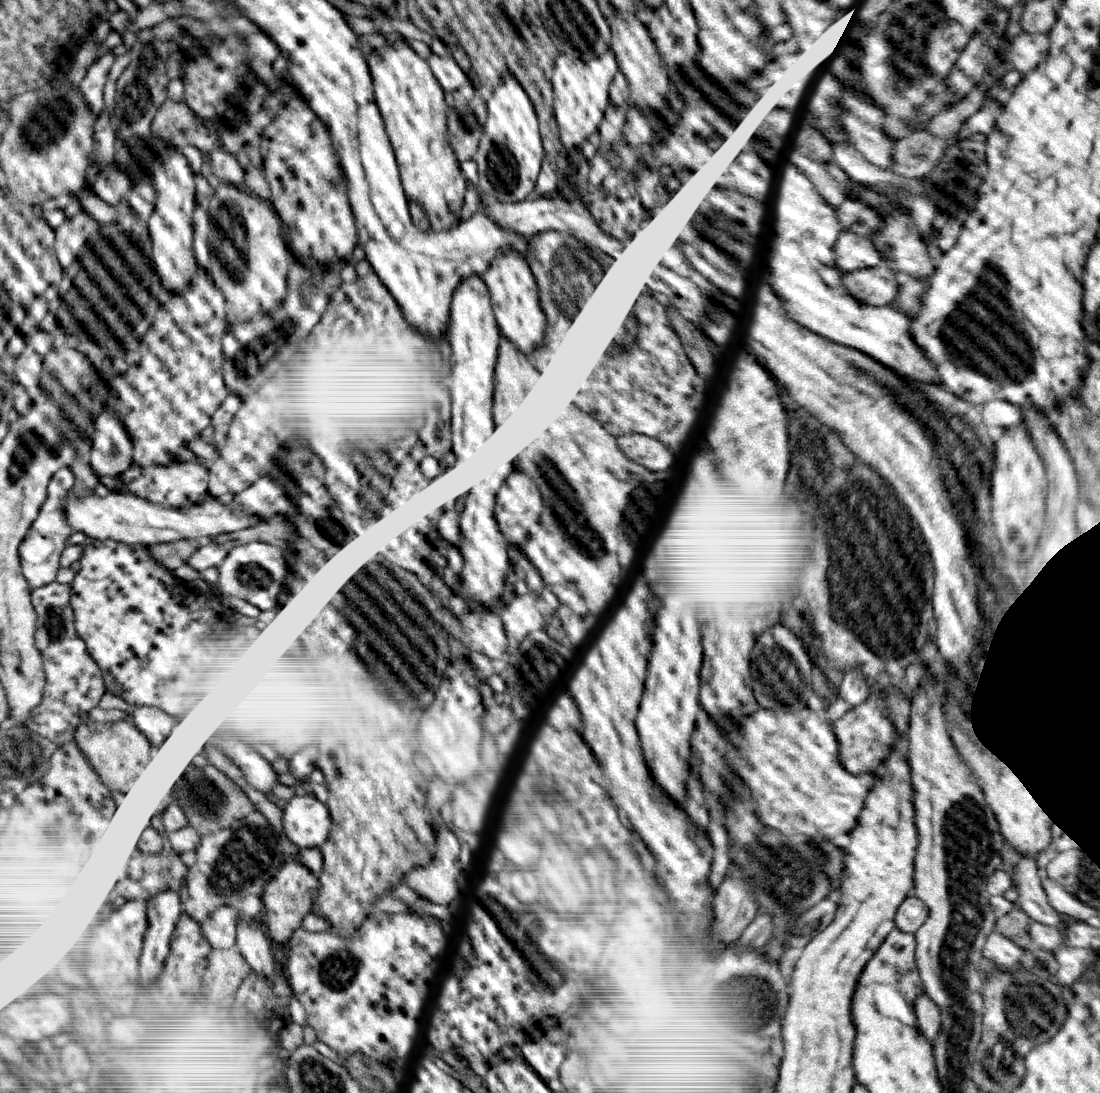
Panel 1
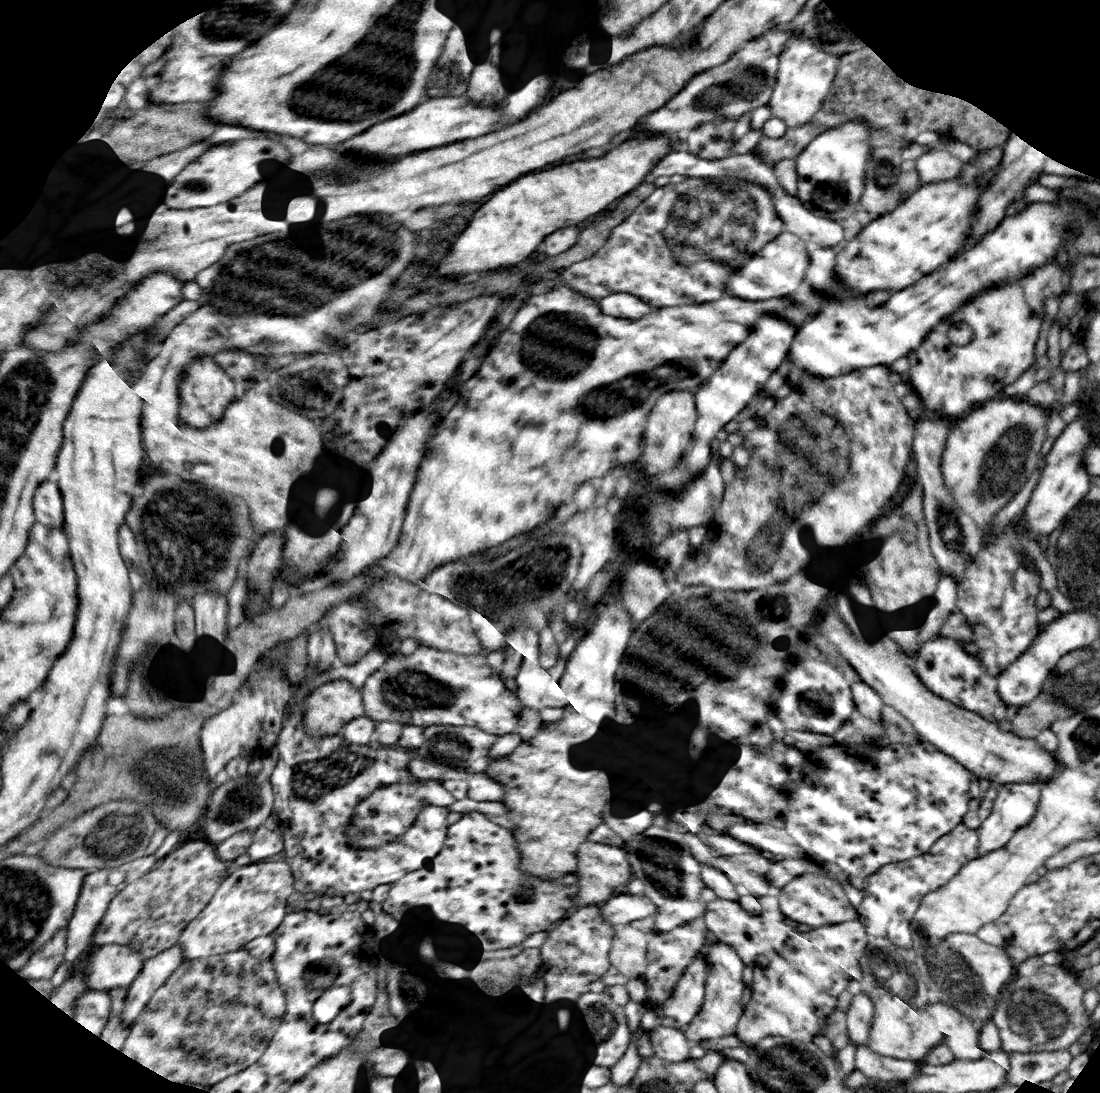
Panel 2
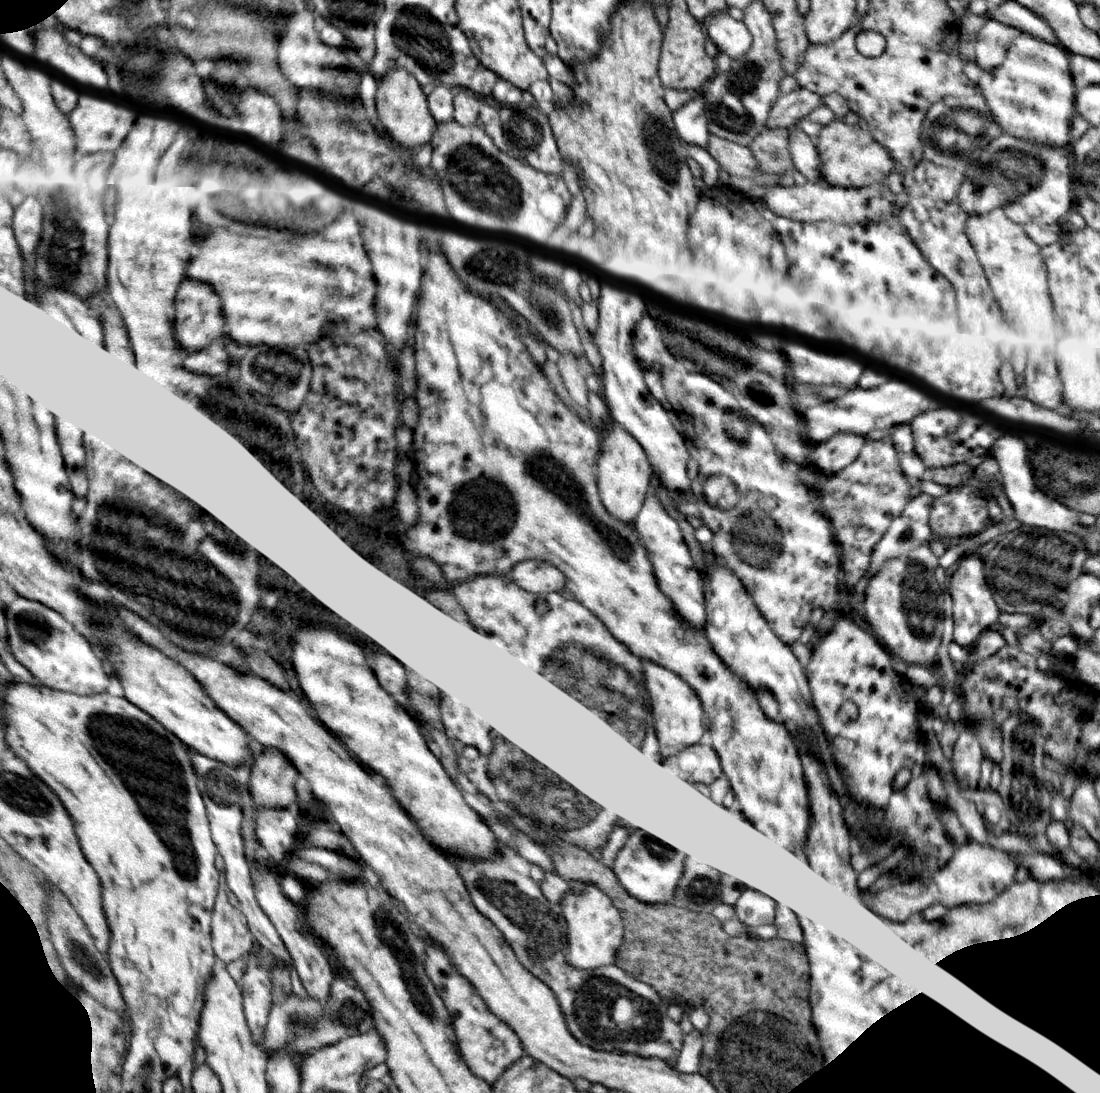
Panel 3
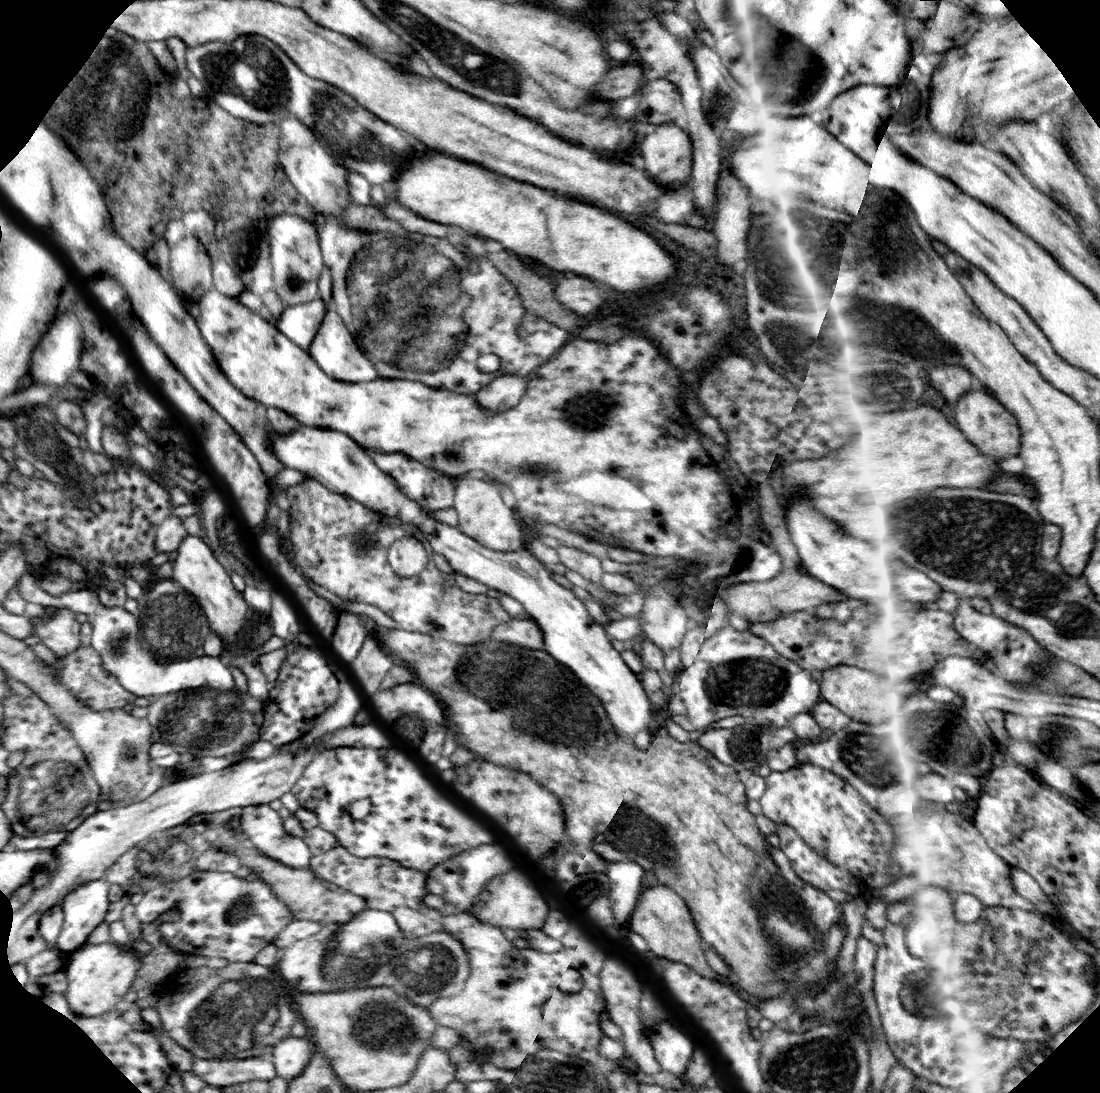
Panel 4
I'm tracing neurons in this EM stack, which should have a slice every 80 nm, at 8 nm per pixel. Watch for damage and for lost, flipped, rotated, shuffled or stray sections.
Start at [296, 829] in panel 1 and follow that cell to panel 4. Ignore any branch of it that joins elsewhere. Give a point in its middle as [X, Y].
[626, 877]

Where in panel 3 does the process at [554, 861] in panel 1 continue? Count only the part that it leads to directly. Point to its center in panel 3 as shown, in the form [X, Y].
[400, 101]

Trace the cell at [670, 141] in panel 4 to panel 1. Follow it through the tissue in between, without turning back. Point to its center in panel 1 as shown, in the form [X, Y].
[874, 286]

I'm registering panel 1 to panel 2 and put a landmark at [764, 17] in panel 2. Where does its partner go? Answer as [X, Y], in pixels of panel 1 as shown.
[637, 86]

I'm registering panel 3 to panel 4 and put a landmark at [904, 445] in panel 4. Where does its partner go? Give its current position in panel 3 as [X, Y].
[283, 306]

